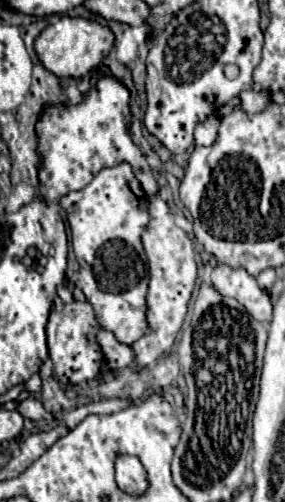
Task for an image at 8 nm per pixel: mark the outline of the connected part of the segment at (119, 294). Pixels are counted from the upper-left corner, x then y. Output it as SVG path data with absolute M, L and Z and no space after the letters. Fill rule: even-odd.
M118 164L112 168L102 168L94 180L82 190L82 200L65 210L72 233L71 245L80 264L78 288L84 292L86 300L96 312L100 328L110 330L118 342L132 346L144 334L152 332L146 320L146 296L148 296L148 260L142 248L142 232L148 224L148 198L134 178L130 164Z

